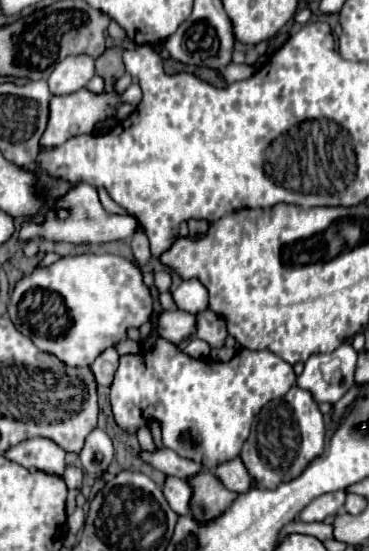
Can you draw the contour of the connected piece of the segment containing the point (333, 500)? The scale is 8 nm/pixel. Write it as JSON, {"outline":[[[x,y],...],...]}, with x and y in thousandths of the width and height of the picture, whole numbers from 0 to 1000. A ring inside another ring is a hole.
{"outline":[[[902,891],[886,898],[854,902],[810,935],[816,946],[875,946],[892,935],[908,935],[930,924],[935,913],[935,891]]]}

